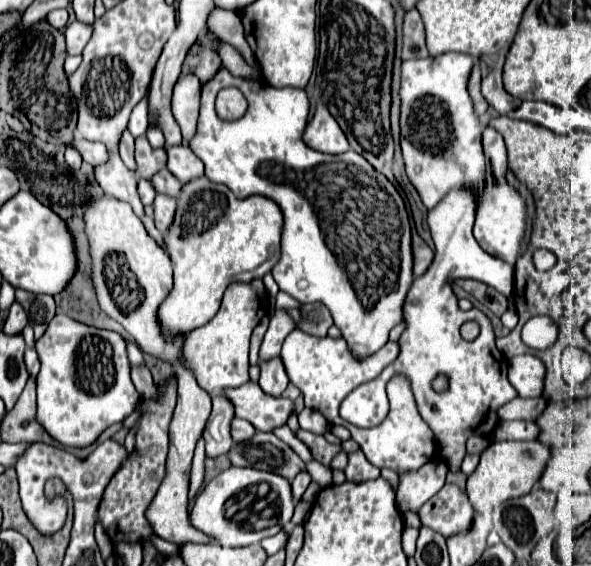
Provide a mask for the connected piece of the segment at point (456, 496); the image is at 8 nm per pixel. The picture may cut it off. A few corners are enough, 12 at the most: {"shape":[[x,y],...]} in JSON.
{"shape":[[444,485],[420,507],[422,525],[444,537],[470,531],[464,491]]}

